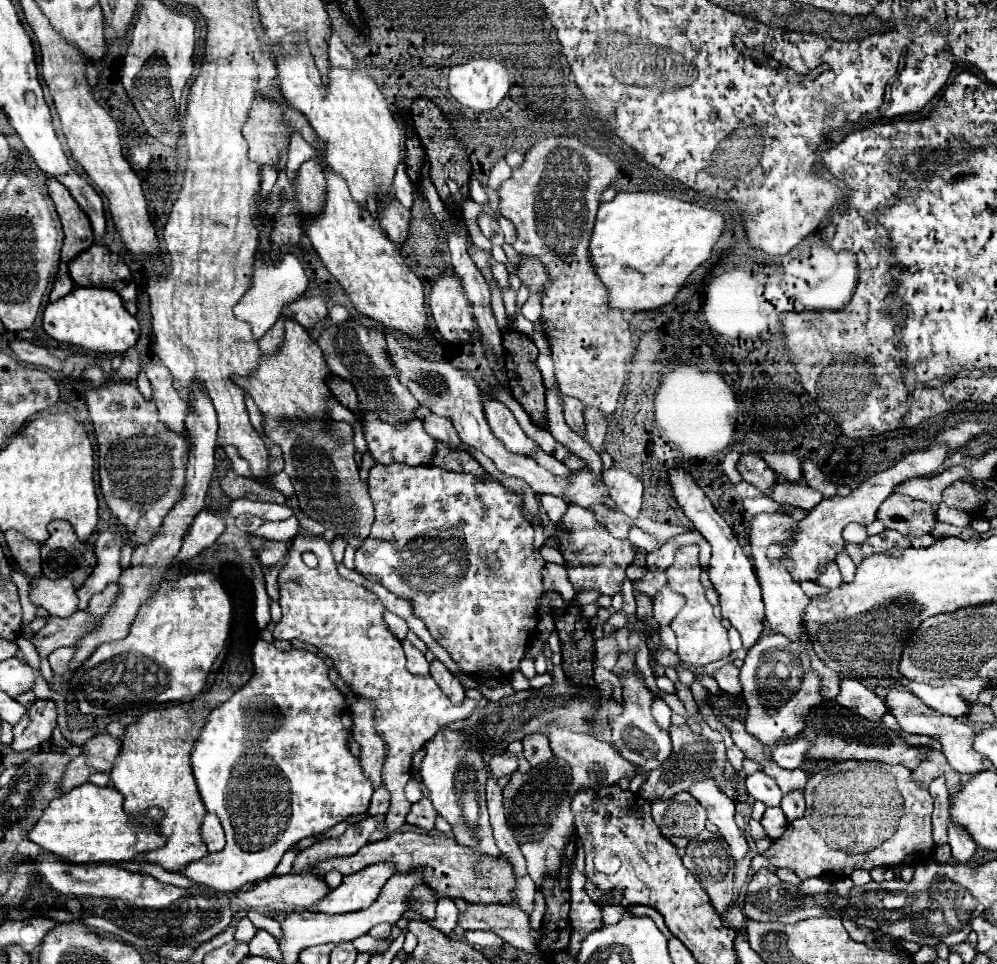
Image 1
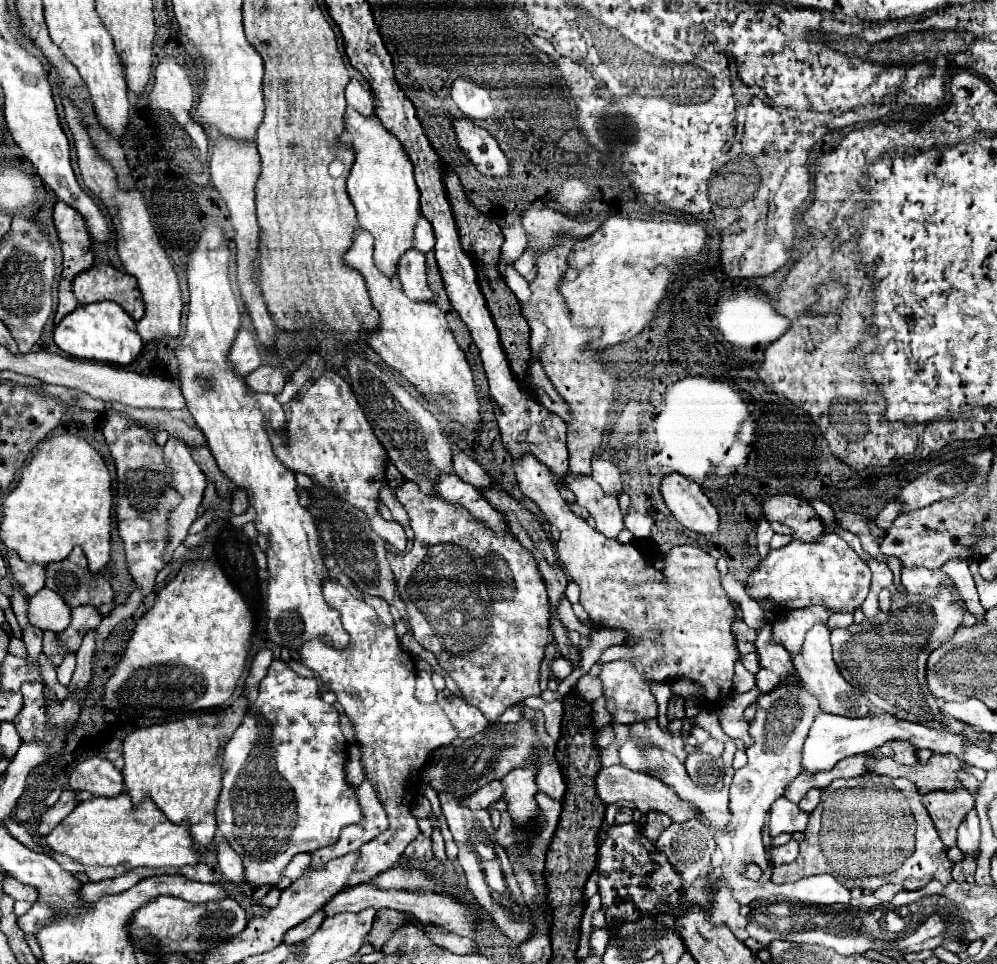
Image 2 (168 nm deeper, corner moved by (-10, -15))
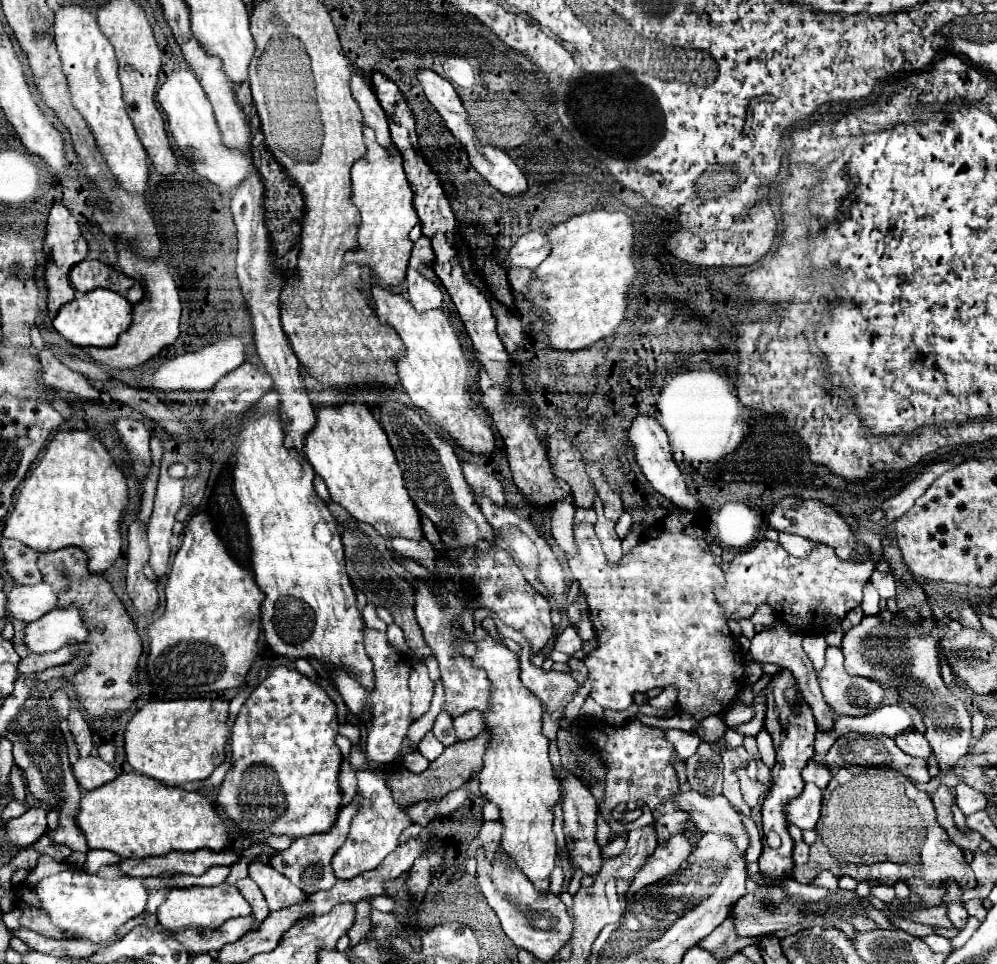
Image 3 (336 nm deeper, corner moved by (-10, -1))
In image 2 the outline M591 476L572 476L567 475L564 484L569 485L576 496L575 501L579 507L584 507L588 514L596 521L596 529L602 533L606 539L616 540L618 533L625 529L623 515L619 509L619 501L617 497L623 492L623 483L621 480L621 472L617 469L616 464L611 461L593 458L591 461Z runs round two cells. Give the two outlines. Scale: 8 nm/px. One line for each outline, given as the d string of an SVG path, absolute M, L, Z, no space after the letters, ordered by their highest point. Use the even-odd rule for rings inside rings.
M593 458L591 477L602 487L605 495L618 497L623 492L621 472L611 461Z
M567 475L564 484L569 485L576 496L579 507L584 507L596 521L596 529L606 539L616 540L618 533L625 529L619 501L614 496L605 495L602 487L591 476Z

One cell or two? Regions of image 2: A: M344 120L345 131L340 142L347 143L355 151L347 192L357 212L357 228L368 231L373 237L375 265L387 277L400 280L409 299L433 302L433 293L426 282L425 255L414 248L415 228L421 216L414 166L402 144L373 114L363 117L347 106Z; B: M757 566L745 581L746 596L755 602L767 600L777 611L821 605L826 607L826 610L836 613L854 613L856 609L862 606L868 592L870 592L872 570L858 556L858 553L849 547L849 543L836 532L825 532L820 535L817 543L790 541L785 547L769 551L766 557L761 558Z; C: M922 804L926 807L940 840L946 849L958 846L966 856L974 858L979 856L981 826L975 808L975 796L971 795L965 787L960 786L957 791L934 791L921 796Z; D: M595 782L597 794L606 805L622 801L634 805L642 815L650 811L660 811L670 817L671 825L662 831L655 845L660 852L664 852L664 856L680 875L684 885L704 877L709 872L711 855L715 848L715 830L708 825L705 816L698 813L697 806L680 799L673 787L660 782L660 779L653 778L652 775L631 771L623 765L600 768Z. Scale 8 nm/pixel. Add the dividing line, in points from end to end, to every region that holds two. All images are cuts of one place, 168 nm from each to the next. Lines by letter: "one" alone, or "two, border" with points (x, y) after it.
A: two, border (413, 248), (410, 247), (400, 257), (396, 276)
B: one
C: two, border (974, 808), (963, 817), (957, 826), (957, 845)
D: two, border (671, 822), (680, 823), (689, 819), (695, 819), (707, 824)

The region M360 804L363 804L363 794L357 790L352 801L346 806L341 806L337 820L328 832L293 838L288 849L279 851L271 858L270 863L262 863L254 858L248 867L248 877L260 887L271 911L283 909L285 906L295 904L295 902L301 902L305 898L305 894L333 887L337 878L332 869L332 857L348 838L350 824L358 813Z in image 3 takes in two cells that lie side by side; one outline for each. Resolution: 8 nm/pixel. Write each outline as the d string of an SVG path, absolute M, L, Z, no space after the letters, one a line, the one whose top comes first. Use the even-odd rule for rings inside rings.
M357 790L352 801L347 803L346 806L341 806L337 820L328 832L293 838L288 849L279 851L271 858L274 869L280 870L280 873L288 877L288 880L305 894L316 893L316 891L328 890L333 887L337 878L332 869L332 857L348 838L350 824L352 824L352 819L358 813L360 804L363 804L363 794L360 793L360 790Z
M254 858L248 867L248 877L260 887L271 911L283 909L305 898L305 893L297 889L280 870L274 869L271 862L262 863Z

